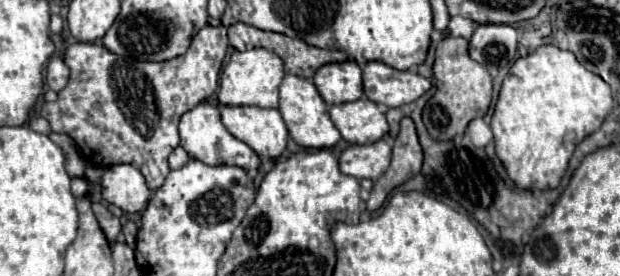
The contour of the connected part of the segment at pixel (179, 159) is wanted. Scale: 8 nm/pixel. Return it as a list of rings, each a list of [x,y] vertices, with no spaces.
[[[177,147],[177,149],[173,149],[173,153],[169,155],[169,169],[179,169],[179,167],[183,167],[187,161],[189,161],[189,155],[185,153],[185,149],[183,149],[183,147]]]

